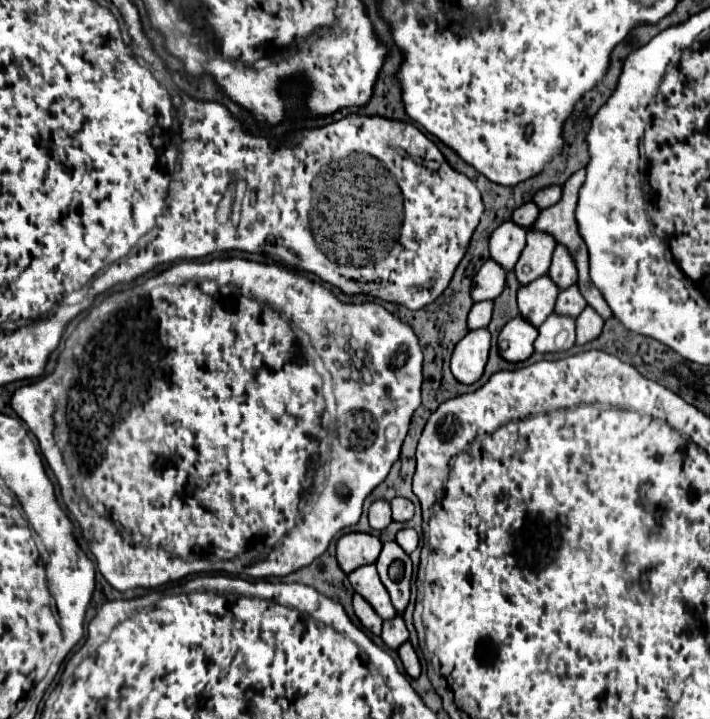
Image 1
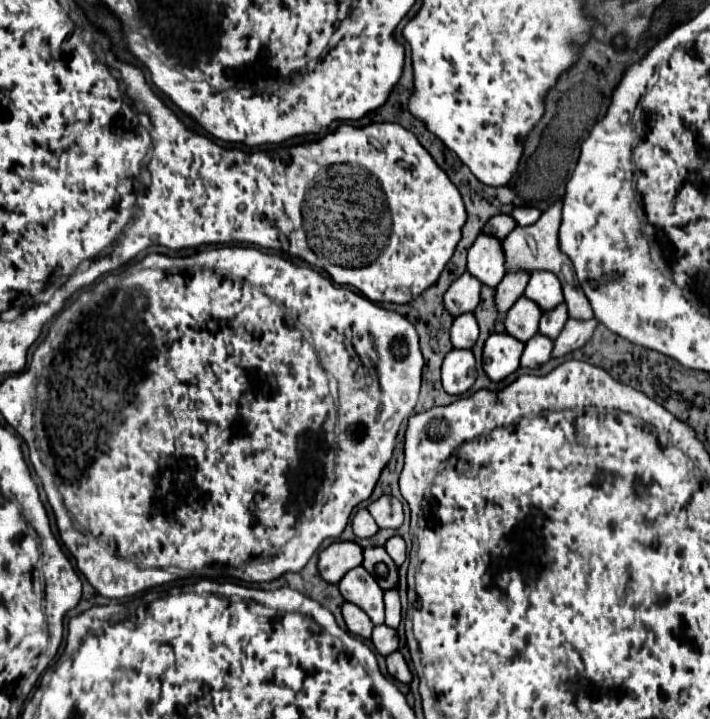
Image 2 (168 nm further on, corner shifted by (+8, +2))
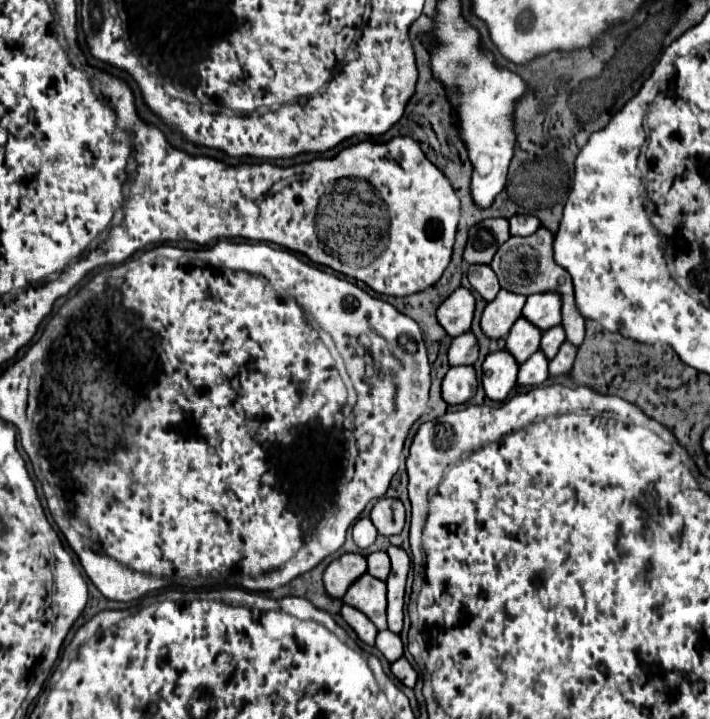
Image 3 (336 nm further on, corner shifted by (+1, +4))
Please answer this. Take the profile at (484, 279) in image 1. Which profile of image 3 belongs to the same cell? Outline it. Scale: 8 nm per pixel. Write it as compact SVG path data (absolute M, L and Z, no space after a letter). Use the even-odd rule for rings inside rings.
M457 288L439 308L437 308L437 322L443 326L443 330L455 338L469 330L475 310L475 298L471 290Z

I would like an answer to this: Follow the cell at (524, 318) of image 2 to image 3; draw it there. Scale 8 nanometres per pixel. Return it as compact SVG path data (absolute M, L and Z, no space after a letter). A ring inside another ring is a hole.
M519 318L505 340L505 348L515 358L517 364L523 364L531 354L539 350L539 340L541 332L537 332L533 324L525 322L525 318Z

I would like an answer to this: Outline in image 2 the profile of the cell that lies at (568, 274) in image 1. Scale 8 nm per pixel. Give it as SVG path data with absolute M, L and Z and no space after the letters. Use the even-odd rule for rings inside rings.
M536 270L532 274L524 294L530 300L538 302L538 306L542 306L542 310L552 310L554 306L558 306L564 300L558 276L554 272L546 272L546 270Z

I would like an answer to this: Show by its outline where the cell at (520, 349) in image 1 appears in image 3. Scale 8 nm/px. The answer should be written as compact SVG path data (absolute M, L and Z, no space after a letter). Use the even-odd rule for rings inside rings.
M499 350L489 354L483 362L481 376L487 398L493 402L503 402L517 382L517 370L519 366L515 364L513 356L509 356L509 352Z

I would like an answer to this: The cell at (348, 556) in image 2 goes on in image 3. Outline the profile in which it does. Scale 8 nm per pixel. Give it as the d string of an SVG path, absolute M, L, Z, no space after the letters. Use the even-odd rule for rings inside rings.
M343 554L341 558L333 560L323 574L323 584L327 594L341 600L347 588L365 572L367 572L367 562L361 554Z

